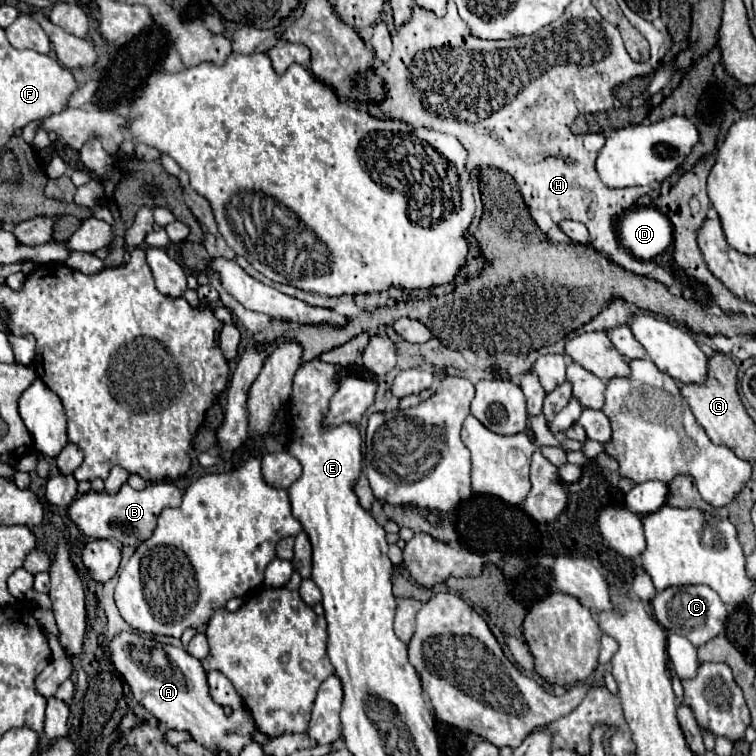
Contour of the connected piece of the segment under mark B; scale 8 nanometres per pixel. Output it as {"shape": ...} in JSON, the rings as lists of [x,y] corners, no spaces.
{"shape":[[[125,483],[121,491],[115,495],[109,495],[105,491],[101,493],[89,491],[85,495],[75,497],[73,503],[69,505],[69,517],[87,537],[107,539],[121,545],[137,545],[153,535],[161,511],[165,507],[177,507],[179,503],[181,503],[181,491],[173,483],[155,483],[155,485],[151,483],[141,491]]]}

